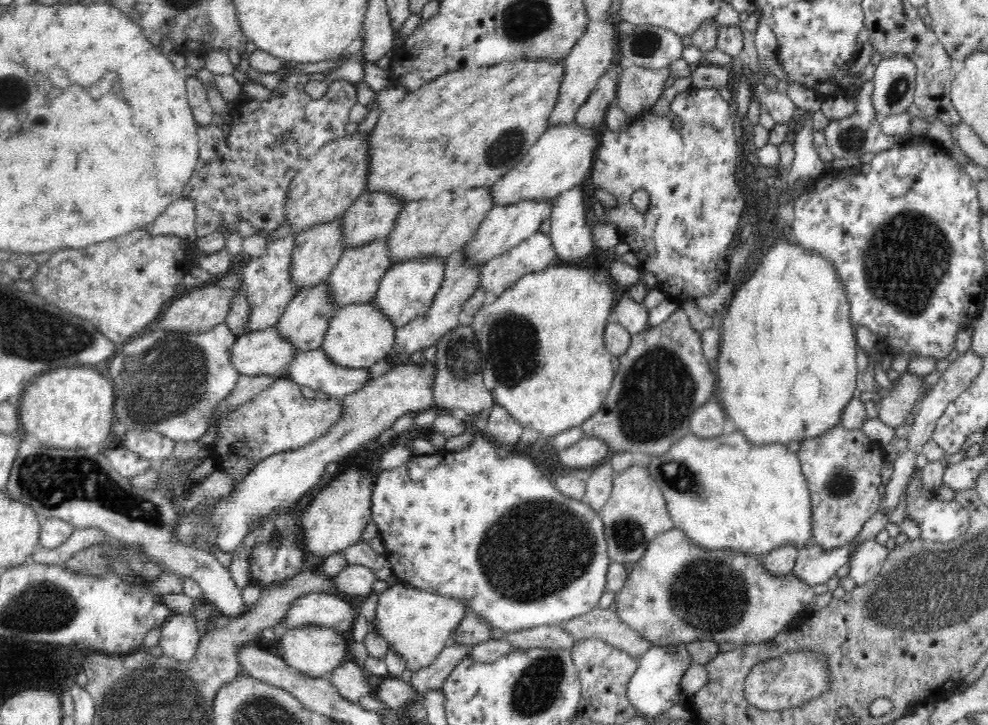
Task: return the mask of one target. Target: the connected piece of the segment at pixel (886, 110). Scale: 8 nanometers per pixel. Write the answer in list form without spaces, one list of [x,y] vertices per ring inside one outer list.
[[[894,52],[894,55],[882,59],[876,67],[872,79],[874,85],[872,103],[874,103],[875,112],[880,117],[906,113],[914,100],[916,80],[918,80],[916,65],[906,55]]]

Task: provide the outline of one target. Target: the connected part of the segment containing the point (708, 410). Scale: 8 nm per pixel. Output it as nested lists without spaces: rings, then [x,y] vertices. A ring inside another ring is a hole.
[[[709,399],[694,411],[690,419],[691,434],[702,439],[718,437],[722,435],[725,422],[722,407],[714,399]]]

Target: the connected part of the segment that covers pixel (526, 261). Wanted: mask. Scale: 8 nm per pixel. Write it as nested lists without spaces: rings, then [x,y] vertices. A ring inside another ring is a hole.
[[[536,232],[505,253],[488,260],[481,268],[480,288],[497,296],[529,273],[545,270],[557,262],[549,234]]]

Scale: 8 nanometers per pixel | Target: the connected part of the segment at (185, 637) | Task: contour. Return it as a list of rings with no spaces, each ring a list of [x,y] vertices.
[[[192,614],[170,616],[159,631],[161,638],[156,652],[174,662],[186,663],[194,658],[201,632]]]

